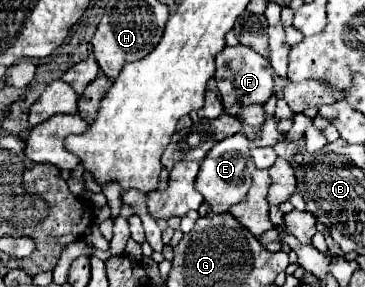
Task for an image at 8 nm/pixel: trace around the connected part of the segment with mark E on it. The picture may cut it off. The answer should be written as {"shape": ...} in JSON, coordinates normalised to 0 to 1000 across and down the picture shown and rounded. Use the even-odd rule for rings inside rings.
{"shape":[[[647,463],[636,477],[608,484],[592,498],[564,554],[553,561],[548,610],[537,617],[537,659],[553,672],[564,707],[575,707],[575,728],[586,742],[619,742],[636,714],[658,707],[668,679],[679,672],[679,652],[690,638],[690,603],[701,596],[690,547],[685,547],[685,491],[668,463]]]}

